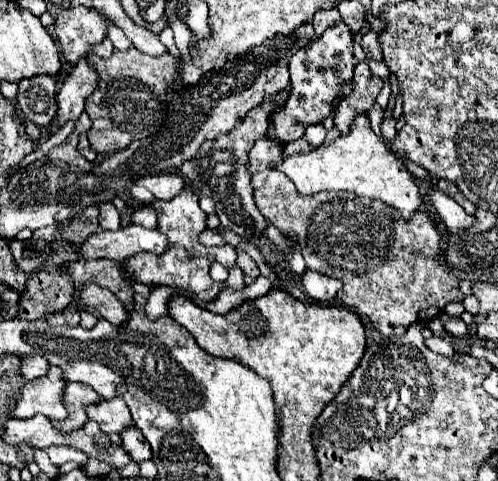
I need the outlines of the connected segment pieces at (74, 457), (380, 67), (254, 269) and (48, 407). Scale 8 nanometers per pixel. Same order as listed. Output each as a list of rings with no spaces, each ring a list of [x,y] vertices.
[[[49,447],[49,459],[55,465],[63,465],[67,461],[77,461],[79,465],[87,463],[85,453],[81,453],[77,449],[69,449],[69,447]]]
[[[363,51],[363,53],[365,53],[365,59],[367,59],[369,69],[371,69],[375,75],[379,75],[379,77],[389,77],[389,69],[387,69],[387,65],[385,65],[383,61],[375,61],[375,59],[371,59],[371,57],[367,55],[367,51]]]
[[[239,253],[237,265],[239,265],[239,269],[241,269],[245,275],[249,275],[249,277],[259,277],[259,267],[257,267],[257,263],[255,263],[247,253]]]
[[[49,367],[47,375],[29,381],[23,387],[21,399],[11,413],[11,417],[33,417],[37,413],[49,419],[65,419],[69,415],[67,407],[63,405],[63,391],[65,391],[65,377],[59,367]]]

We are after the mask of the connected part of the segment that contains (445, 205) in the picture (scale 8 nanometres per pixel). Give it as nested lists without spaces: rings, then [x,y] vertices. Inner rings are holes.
[[[437,189],[431,193],[431,203],[433,203],[439,217],[443,219],[443,223],[447,225],[447,229],[451,233],[467,231],[471,225],[475,225],[473,215],[469,215],[459,203],[455,203],[449,195],[445,195],[445,193],[437,191]]]

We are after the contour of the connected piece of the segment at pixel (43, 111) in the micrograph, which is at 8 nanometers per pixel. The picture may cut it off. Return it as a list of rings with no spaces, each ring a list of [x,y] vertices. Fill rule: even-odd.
[[[37,75],[19,81],[17,107],[21,115],[37,127],[47,127],[57,117],[57,79],[51,75]]]

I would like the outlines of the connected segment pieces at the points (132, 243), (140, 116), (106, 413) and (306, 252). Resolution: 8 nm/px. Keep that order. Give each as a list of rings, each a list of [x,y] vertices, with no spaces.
[[[127,225],[117,231],[97,231],[81,247],[83,259],[127,259],[141,251],[161,255],[169,247],[169,239],[159,229]]]
[[[115,49],[109,59],[101,59],[89,53],[89,63],[99,73],[99,87],[87,99],[85,111],[91,117],[91,129],[87,133],[91,149],[99,155],[111,155],[125,149],[133,139],[145,139],[153,135],[167,115],[167,93],[177,85],[177,59],[167,55],[151,57],[139,49],[129,51]]]
[[[115,397],[111,401],[101,399],[97,405],[87,407],[87,415],[89,415],[89,419],[97,421],[101,431],[107,433],[107,435],[121,433],[121,431],[125,431],[127,427],[133,425],[129,407],[125,405],[125,401],[121,397],[119,399]]]
[[[267,137],[255,141],[249,153],[249,173],[253,199],[257,209],[283,233],[293,233],[299,239],[301,253],[309,269],[321,271],[329,277],[337,277],[343,281],[343,289],[337,293],[337,301],[341,301],[349,309],[359,309],[365,313],[379,333],[387,337],[401,337],[409,325],[425,323],[437,317],[447,303],[463,301],[465,295],[459,289],[459,279],[455,277],[453,267],[447,263],[447,257],[441,249],[441,235],[427,213],[417,213],[411,219],[403,219],[399,211],[393,207],[385,207],[381,201],[373,201],[367,197],[349,195],[343,191],[321,191],[317,195],[299,195],[293,183],[279,171],[275,165],[283,159],[281,147],[271,143]]]

